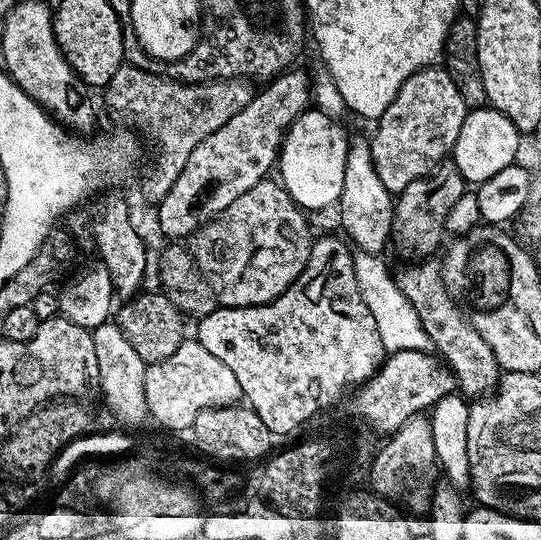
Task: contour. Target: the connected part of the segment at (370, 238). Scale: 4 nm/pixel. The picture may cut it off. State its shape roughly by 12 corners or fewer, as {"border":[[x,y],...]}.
{"border":[[371,142],[348,144],[338,204],[343,234],[380,255],[393,238],[393,192]]}

